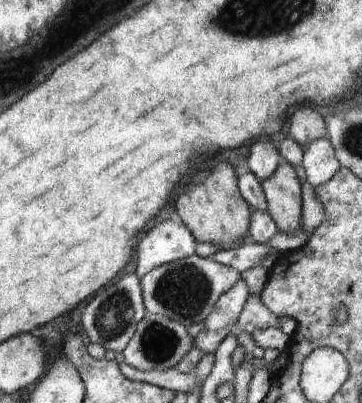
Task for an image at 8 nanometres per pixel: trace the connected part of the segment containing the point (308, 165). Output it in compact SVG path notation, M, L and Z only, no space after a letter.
M328 138L315 140L303 149L302 166L306 171L306 181L314 188L329 181L342 167Z

